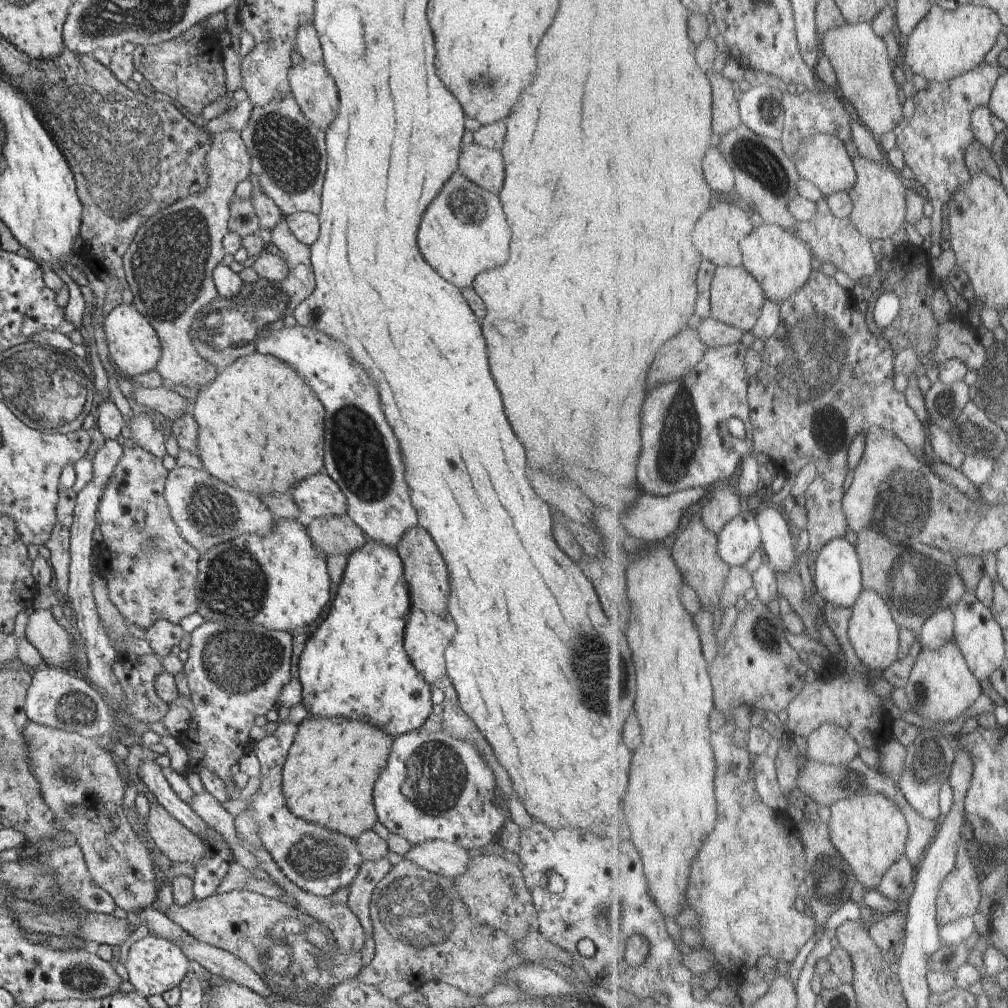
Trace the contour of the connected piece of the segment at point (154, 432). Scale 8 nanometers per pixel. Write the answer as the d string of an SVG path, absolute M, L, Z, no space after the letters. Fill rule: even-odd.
M152 412L133 414L128 426L133 435L132 440L138 446L162 459L167 454L164 431L162 428L156 428L155 419Z

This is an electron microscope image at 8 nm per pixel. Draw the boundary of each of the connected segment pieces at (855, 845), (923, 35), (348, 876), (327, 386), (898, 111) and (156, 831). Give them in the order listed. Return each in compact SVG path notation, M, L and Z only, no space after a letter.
M884 793L856 795L837 802L829 825L834 844L869 890L880 888L890 868L907 853L911 824L901 806Z
M936 4L931 15L910 36L903 58L906 58L913 73L928 81L947 82L985 64L988 54L996 48L1000 34L1006 31L1003 18L994 8L965 5L952 11Z
M289 708L278 710L279 716L284 717L284 720L272 734L257 742L254 748L260 764L258 778L261 784L259 790L252 794L247 811L253 814L263 846L270 852L272 859L288 880L312 895L330 897L354 881L364 861L357 850L356 840L318 824L300 820L292 816L292 812L286 808L286 800L282 796L282 768L298 728L286 718L290 714Z
M300 324L275 330L266 338L260 337L256 350L290 364L316 392L326 410L324 472L346 496L348 515L361 531L369 539L397 549L404 532L419 524L418 512L404 482L398 440L384 420L376 386L366 376L362 364L348 356L350 352L342 340L338 342L324 332Z
M874 22L844 23L842 28L832 28L822 38L824 54L828 56L839 74L839 90L857 108L865 125L878 136L896 131L907 119L905 104L900 98L900 82L896 81L894 58L890 56L888 42L876 32Z
M150 803L148 828L150 841L156 843L156 847L172 862L191 862L194 866L200 864L205 853L204 840L175 820L160 804Z

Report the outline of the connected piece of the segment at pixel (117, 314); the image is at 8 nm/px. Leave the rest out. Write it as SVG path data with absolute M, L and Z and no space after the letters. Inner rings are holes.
M120 304L105 318L103 324L106 344L110 350L110 358L118 372L131 379L155 370L158 360L162 356L162 348L160 347L160 338L148 318L133 304Z

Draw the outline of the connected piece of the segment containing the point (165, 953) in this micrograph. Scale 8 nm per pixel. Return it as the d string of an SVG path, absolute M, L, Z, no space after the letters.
M148 935L130 947L126 961L129 982L136 988L136 993L144 997L163 995L164 992L176 988L190 972L190 964L182 950L172 941L155 935Z

